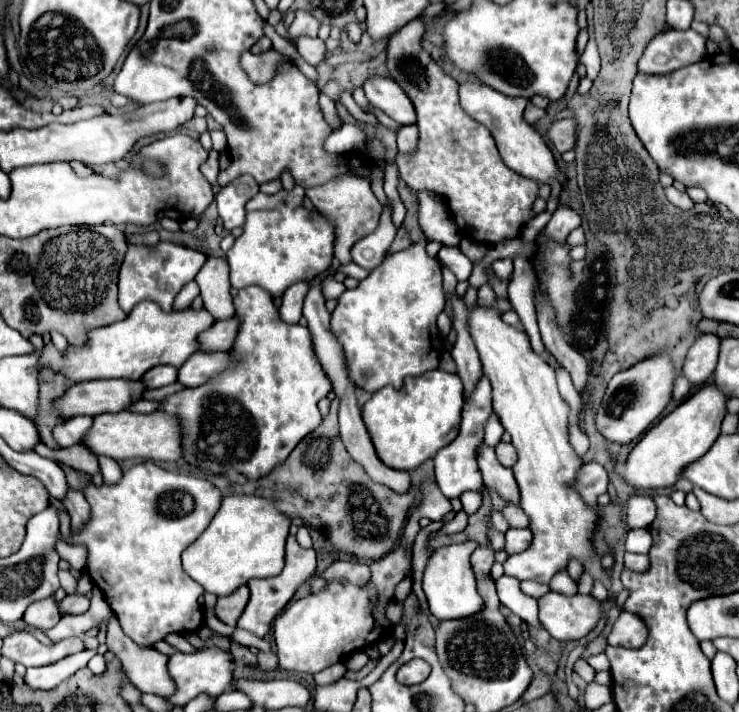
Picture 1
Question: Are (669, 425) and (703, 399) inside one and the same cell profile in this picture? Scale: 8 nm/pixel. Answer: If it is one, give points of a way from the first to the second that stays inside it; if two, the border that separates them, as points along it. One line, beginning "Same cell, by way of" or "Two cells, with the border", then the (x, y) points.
Same cell, by way of (687, 413)

